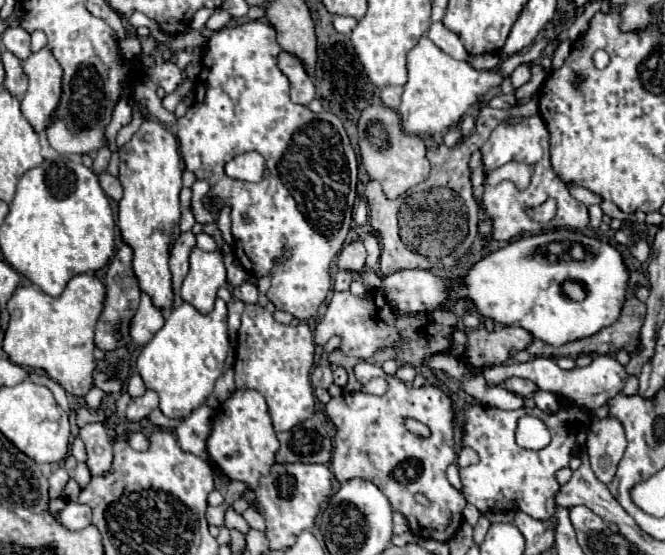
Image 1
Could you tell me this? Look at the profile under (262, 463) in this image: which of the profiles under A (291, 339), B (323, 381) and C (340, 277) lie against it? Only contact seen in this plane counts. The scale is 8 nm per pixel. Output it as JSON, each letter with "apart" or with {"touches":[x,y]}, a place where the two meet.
{"A":{"touches":[266,404]},"B":"apart","C":"apart"}

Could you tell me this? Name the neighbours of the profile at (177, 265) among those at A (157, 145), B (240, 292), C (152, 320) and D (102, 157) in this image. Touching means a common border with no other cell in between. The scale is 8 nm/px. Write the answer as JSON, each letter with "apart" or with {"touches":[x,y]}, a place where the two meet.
{"A":{"touches":[168,266]},"B":"apart","C":"apart","D":"apart"}

